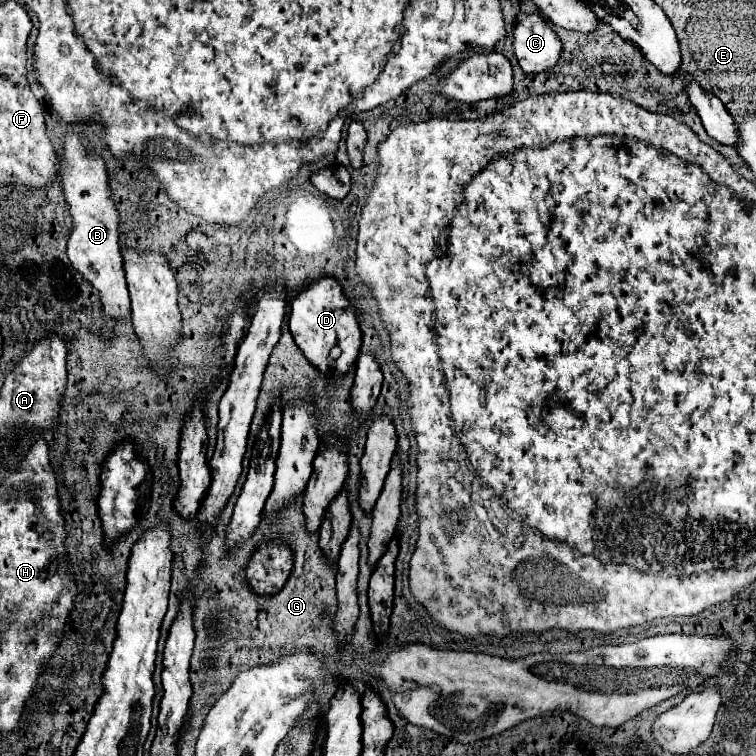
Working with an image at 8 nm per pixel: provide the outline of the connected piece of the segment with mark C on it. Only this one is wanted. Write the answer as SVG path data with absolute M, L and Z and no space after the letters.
M518 14L514 30L514 54L526 74L550 70L560 54L562 42L558 34L538 14Z

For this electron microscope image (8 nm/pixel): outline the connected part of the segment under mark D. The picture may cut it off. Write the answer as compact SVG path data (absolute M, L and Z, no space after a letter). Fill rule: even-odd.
M320 278L306 286L292 302L290 332L302 350L304 358L322 374L348 374L356 368L356 358L360 352L360 328L356 320L354 304L344 296L342 286L334 278ZM338 346L340 356L332 358L330 350Z

